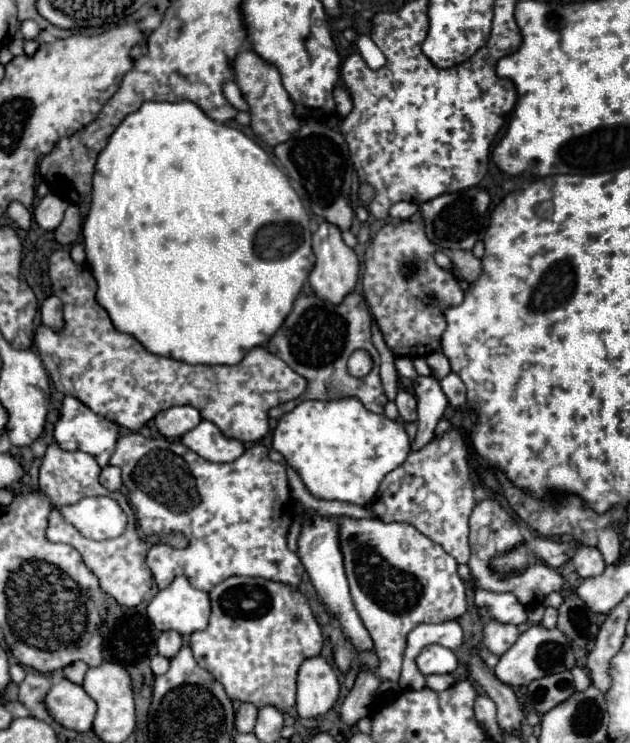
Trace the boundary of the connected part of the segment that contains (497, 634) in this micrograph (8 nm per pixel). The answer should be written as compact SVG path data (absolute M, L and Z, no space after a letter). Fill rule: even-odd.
M489 619L483 629L483 647L495 655L503 655L515 643L517 637L519 637L517 625Z

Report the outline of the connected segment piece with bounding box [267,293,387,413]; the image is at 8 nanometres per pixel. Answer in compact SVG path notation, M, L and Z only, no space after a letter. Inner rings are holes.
M359 293L347 295L339 305L321 299L317 295L299 295L295 299L293 311L285 319L283 327L269 339L267 349L273 355L279 355L295 373L303 375L309 385L307 391L299 397L319 399L319 401L335 401L345 397L357 397L369 411L383 413L387 403L381 379L379 379L379 355L371 343L371 313L365 305L365 299ZM357 349L365 349L373 359L373 369L365 377L353 377L347 371L347 359Z

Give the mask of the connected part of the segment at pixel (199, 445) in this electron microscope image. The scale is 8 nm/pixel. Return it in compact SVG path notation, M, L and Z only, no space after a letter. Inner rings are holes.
M205 419L195 429L185 433L181 437L181 443L197 455L201 455L203 459L215 463L235 461L245 451L243 443L239 443L237 439L227 439L227 435L223 435L223 431L215 427L215 423Z

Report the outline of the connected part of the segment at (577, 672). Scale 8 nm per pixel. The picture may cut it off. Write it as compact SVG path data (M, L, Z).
M573 667L571 669L571 675L573 675L573 683L575 683L575 689L577 691L585 691L589 687L591 679L589 679L589 675L581 667Z

